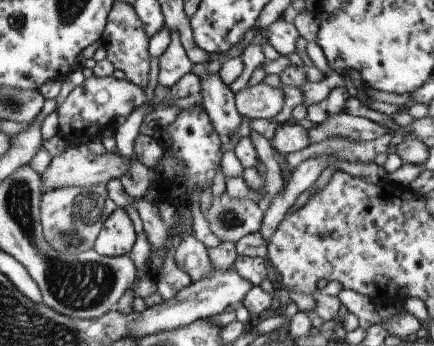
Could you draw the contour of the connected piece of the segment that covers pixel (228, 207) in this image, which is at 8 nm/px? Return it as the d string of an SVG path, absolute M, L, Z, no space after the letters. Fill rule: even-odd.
M225 192L219 198L214 197L214 202L209 221L213 233L222 242L236 243L244 236L261 230L265 212L251 196L233 199Z

